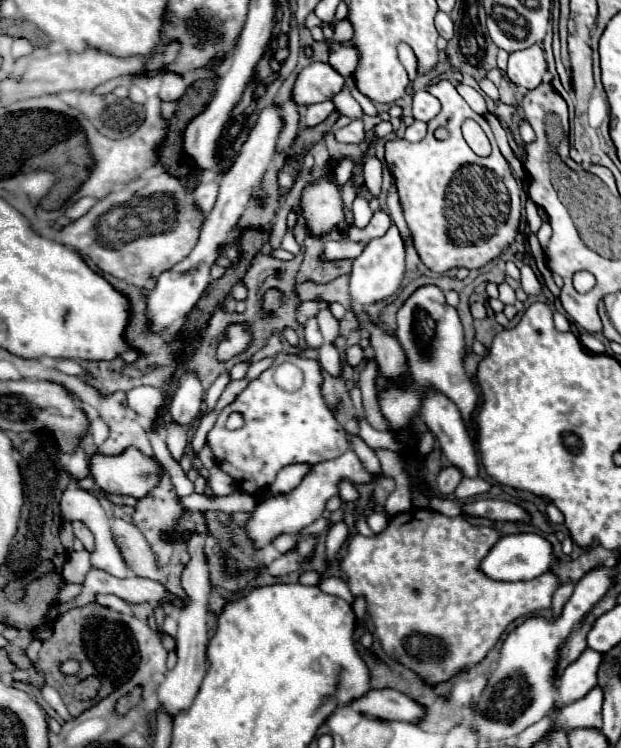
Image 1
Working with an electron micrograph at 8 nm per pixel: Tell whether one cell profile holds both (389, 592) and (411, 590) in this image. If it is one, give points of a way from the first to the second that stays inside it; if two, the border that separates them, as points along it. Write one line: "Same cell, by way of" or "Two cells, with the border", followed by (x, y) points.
Same cell, by way of (400, 592)

